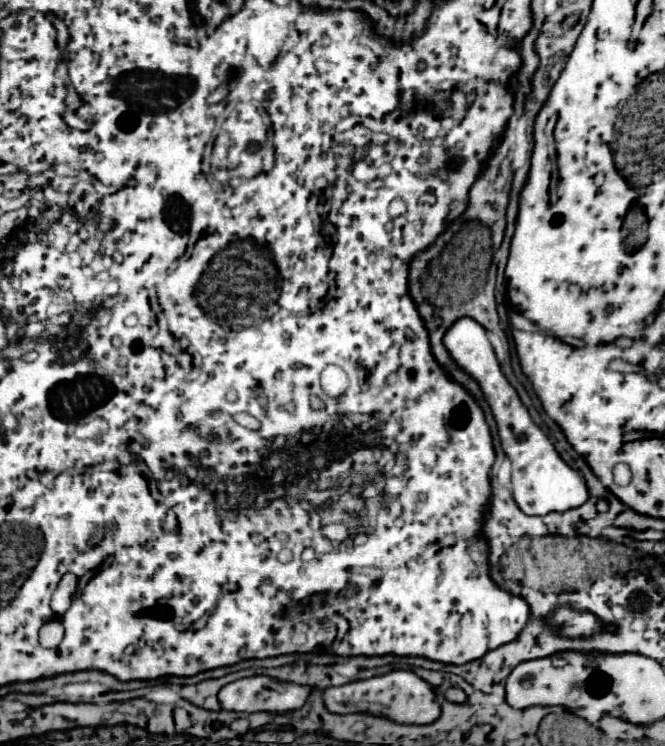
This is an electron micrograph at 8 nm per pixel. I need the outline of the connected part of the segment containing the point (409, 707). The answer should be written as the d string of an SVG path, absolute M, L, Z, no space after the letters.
M391 671L387 675L353 681L341 687L329 687L323 699L325 703L331 703L331 707L327 707L331 713L341 713L341 715L371 713L371 715L383 715L397 723L413 723L413 725L433 723L441 711L439 703L435 701L437 695L433 693L431 685L419 679L413 671Z

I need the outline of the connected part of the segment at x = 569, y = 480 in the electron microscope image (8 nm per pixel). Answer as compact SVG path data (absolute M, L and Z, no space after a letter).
M459 319L455 327L447 331L443 343L459 367L463 367L479 381L483 395L495 415L503 451L513 465L511 491L519 509L527 515L547 515L553 511L567 511L583 505L589 499L585 479L559 457L547 435L531 421L525 405L519 401L517 391L501 373L495 351L487 339L487 331L473 319Z

